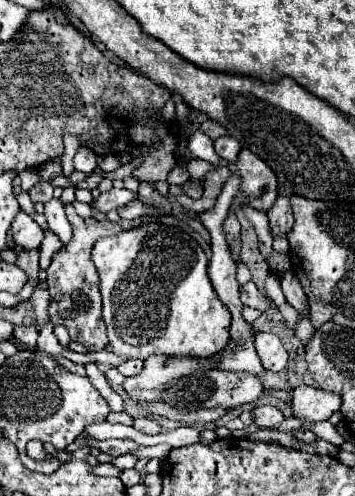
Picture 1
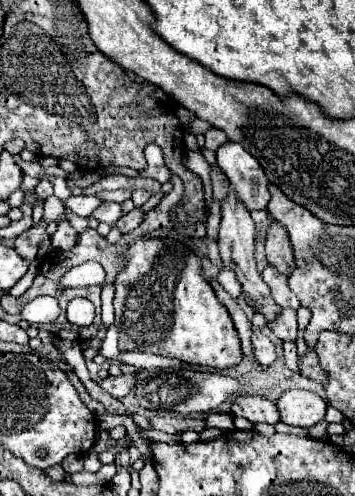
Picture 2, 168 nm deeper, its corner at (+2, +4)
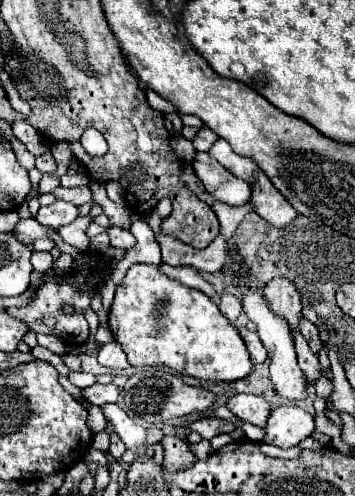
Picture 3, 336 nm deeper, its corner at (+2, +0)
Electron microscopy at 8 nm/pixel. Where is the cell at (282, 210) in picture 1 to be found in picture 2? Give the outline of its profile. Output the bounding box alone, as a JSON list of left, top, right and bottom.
[265,222,295,276]

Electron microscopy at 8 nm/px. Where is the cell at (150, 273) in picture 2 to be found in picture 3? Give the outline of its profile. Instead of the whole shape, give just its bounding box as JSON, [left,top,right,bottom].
[109,264,253,382]

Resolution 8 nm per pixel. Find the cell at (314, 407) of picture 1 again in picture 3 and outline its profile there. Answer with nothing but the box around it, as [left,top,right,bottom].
[263,406,315,448]

